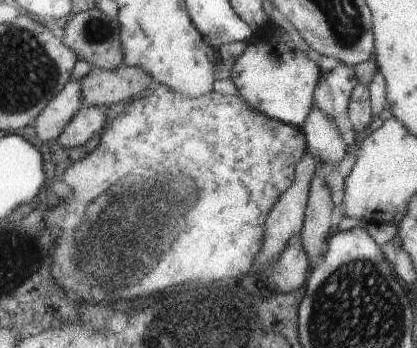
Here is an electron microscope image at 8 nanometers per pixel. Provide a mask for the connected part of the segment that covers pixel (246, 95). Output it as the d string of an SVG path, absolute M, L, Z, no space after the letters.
M273 22L262 26L262 29L253 34L245 43L244 52L236 58L234 66L230 70L230 76L228 76L228 79L232 80L232 84L236 87L237 94L250 102L250 106L254 106L256 110L262 110L262 114L268 118L300 129L313 105L314 86L320 78L320 68L303 51L295 47L286 31Z

